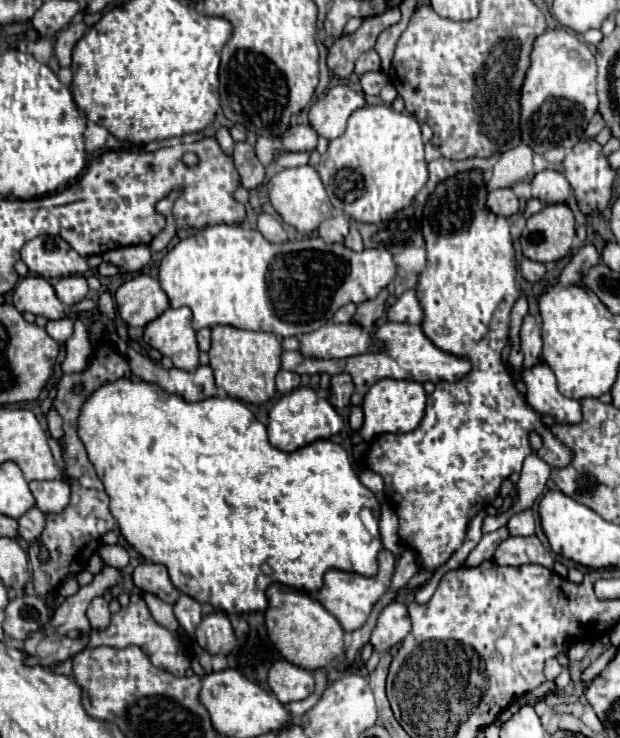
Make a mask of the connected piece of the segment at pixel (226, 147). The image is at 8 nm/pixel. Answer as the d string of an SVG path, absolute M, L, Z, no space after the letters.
M221 128L217 134L215 134L215 138L217 138L217 142L219 142L219 146L221 146L221 150L225 152L225 154L233 154L233 146L235 146L235 142L233 142L233 138L231 138L231 134L229 134L229 130L227 128Z

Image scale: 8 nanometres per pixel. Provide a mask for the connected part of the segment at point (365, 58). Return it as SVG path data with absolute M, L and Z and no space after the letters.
M375 50L363 52L359 56L359 60L355 62L355 74L363 76L365 72L381 72L381 58L379 58L379 54Z

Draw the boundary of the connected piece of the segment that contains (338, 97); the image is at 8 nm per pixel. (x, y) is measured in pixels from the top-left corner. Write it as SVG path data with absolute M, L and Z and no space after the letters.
M333 86L323 98L311 104L309 124L319 136L327 140L339 138L345 132L345 122L351 112L361 106L365 106L361 94L357 94L349 86Z

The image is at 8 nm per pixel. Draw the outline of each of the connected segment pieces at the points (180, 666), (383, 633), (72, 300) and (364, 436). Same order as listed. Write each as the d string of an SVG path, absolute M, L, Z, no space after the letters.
M133 594L131 596L131 602L127 608L121 608L119 614L113 614L111 618L111 624L107 626L105 632L99 632L99 630L91 630L91 640L89 640L89 648L97 648L97 646L111 646L111 648L127 648L127 646L139 646L147 656L149 660L157 666L157 668L163 668L163 670L169 670L171 674L175 676L185 676L187 668L191 666L191 658L185 650L185 642L181 638L177 638L173 632L169 632L167 628L159 626L151 614L149 614L149 608L143 600L143 596L139 594Z
M393 602L379 614L377 626L371 634L371 644L375 652L387 652L393 644L399 644L411 632L411 620L407 606L403 602Z
M65 276L55 284L55 292L65 306L73 306L87 296L87 280L83 276Z
M377 380L363 400L363 426L353 434L353 442L371 442L379 434L387 432L411 432L419 426L425 412L425 390L419 382L411 380Z

